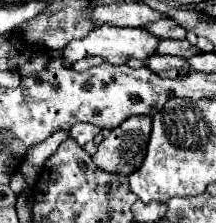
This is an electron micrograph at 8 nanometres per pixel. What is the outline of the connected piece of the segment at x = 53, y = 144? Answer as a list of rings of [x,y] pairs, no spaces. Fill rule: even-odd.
[[[55,132],[53,136],[49,136],[45,142],[41,142],[39,146],[31,148],[31,152],[27,152],[27,162],[35,164],[35,166],[43,166],[43,162],[59,148],[61,142],[65,142],[69,138],[69,132]]]

